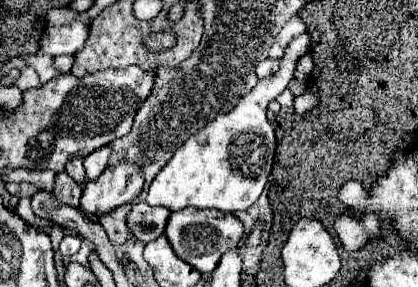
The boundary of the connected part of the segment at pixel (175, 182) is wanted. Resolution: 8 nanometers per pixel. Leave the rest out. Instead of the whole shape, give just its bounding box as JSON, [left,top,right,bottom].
[146,34,308,212]

